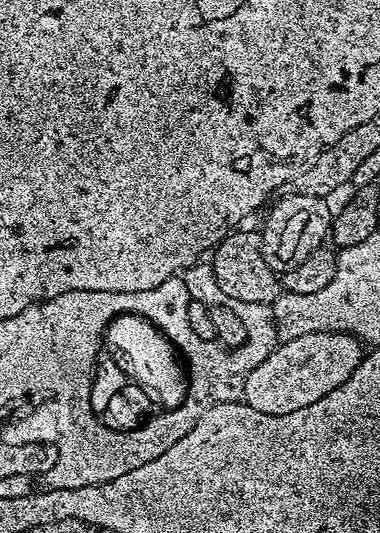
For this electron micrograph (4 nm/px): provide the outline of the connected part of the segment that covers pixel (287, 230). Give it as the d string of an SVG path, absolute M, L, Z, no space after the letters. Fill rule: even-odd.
M280 195L275 205L271 208L271 213L267 216L267 221L261 227L259 245L261 254L265 262L276 274L290 272L297 262L305 262L313 250L324 247L331 231L332 209L327 209L328 201L317 196L292 196Z

